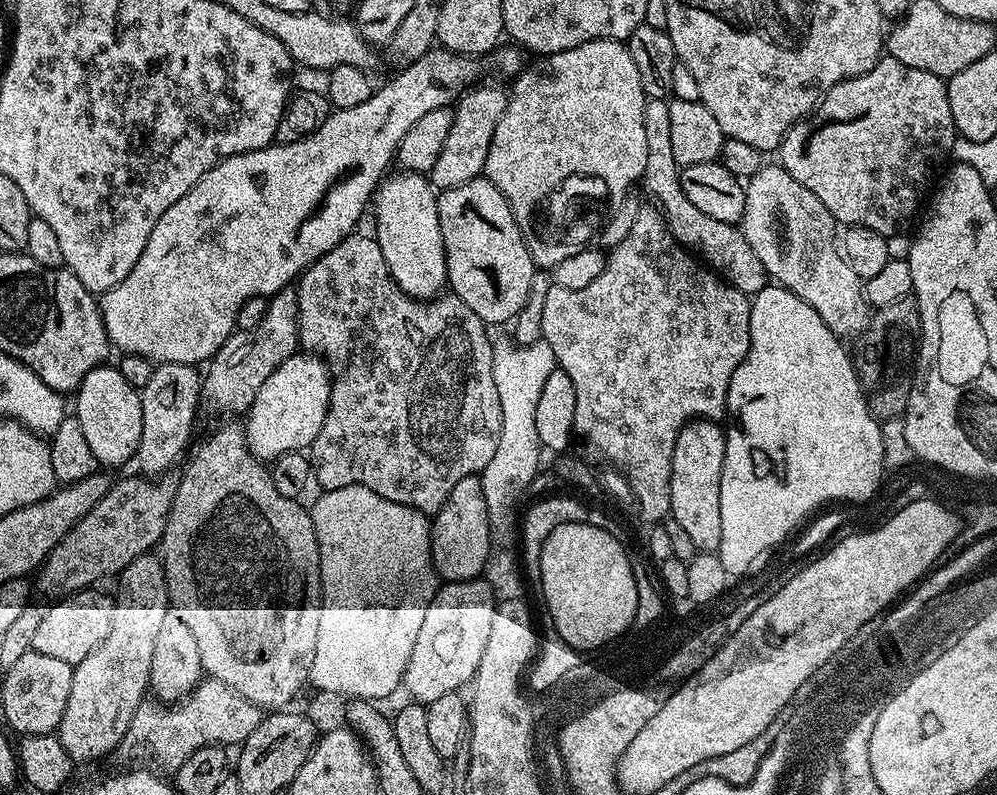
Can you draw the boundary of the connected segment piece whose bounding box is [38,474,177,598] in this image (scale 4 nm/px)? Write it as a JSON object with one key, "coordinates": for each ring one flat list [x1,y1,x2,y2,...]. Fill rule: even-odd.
{"coordinates":[[165,474,149,482,143,475,135,475,129,480,117,479,106,498,98,501,44,559,38,577,46,595,67,598,91,589,99,585,99,580,115,577,134,558,151,553,159,545,174,502,177,477]]}

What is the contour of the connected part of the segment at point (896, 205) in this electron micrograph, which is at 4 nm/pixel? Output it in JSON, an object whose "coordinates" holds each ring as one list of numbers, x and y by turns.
{"coordinates":[[885,55,866,74,858,78,850,78,846,82,838,82,829,92,820,97,819,104,812,109,810,115,798,121,791,130,784,136,784,141,780,143,778,149,778,163,790,174,790,178,795,178,797,182,802,182,810,194,815,194,818,202,830,210,830,214,836,219,837,225,853,224,853,229,865,228,871,232,876,232,882,237,890,237,905,231,904,227,912,220,912,215,920,208,920,199,929,191,928,179,932,176,932,171,939,166,952,151,952,144,958,138,956,127,954,126,954,114,950,114,950,98,948,97,948,85,945,77,935,76,926,70,914,70,914,66,902,66,893,56]]}

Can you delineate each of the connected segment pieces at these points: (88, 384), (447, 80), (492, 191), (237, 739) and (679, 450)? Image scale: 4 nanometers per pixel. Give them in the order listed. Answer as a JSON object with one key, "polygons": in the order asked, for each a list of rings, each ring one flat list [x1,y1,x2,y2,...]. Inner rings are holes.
{"polygons":[[[101,366,86,374,74,393,74,414,78,418,78,426,82,426,82,434,94,453,97,465,112,469,126,463,131,456,133,459,140,451,142,402,140,392,130,386,126,378,122,378,119,367,108,367]],[[433,46,417,60,405,63,401,67,404,69,389,84,384,84,381,88,379,85,373,91,372,96,366,98,366,102,362,102,358,106,329,111,326,122,322,122,319,130,314,135,307,136,305,140,289,144,273,142,267,148,259,148,253,152,226,158,222,162,218,162,218,166,214,166,209,172,202,174,202,178,198,178,195,186,186,190,186,194,182,194,182,198,178,198,178,202,174,202,174,206,170,206,170,210,166,210,166,214,162,214,162,218,158,218,158,222,154,226,154,234,150,234,150,242,146,242,146,250,142,250,142,258,138,258,134,270,130,270,130,274,126,274,126,278,122,278,122,282,118,286,114,286,99,297,102,322,106,326,109,341,115,347,117,344,121,348,119,350,121,353,129,356,141,356,152,361,153,365,156,366,161,364,200,366,211,360,216,351,228,341,229,336,237,331,236,319,238,318,238,310,242,310,242,302,246,302,252,296,271,298,274,293,289,287,305,268,326,255,331,248,338,246,338,242,342,242,347,236,353,235,357,231,356,223,359,222,364,207,367,204,369,207,376,189,380,187,382,177,385,175,383,172,387,170,388,163,393,163,396,147,402,142,402,138,406,138,406,130,410,130,410,126,414,126,414,122,418,122,418,118,422,118,422,114,430,114,430,110,449,107,467,89,464,88,467,84,472,84,479,78,480,68,476,64,479,63,471,56,463,56,457,52,450,52,446,48]],[[477,178,462,186,443,189,436,201,448,267,447,287,455,296,462,298,462,302,466,302,466,306,470,306,470,310,474,310,474,314,478,314,485,325,515,321,525,302,533,295,532,275,538,272,538,268,533,263,530,250,502,190,498,190,498,186,494,186,494,182,487,178]],[[204,678,175,706,155,698,142,701,130,722,130,730,126,730,122,738,118,756,124,760,153,760,161,773,175,774,194,750,202,750,211,744,243,744,250,734,254,734,261,719,262,709,254,702,242,698,242,694,230,690,230,686,222,682]],[[690,420,684,425,683,430,678,434,678,442,674,442,674,458,670,466,670,506,672,507,670,516,671,519,676,520,686,529,686,535,694,542,697,552,715,553,719,549,722,542,722,506,720,505,720,487,722,486,722,466,726,458,726,442,724,437,726,435,725,429,714,420]]]}

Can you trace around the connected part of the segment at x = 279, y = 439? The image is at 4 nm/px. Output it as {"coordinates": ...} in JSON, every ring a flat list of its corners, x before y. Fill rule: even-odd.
{"coordinates":[[300,350,295,356,286,358,286,362,282,362,282,366,278,366,278,370,274,370,274,374,270,374,270,378,266,378,262,390,258,390,258,398,247,410,248,424,243,425,243,430,248,439,248,449,259,460,265,462,276,460,282,454,311,449,314,438,318,438,318,430,322,430,322,422,326,422,326,410,331,393,332,378,328,365,321,357]]}

